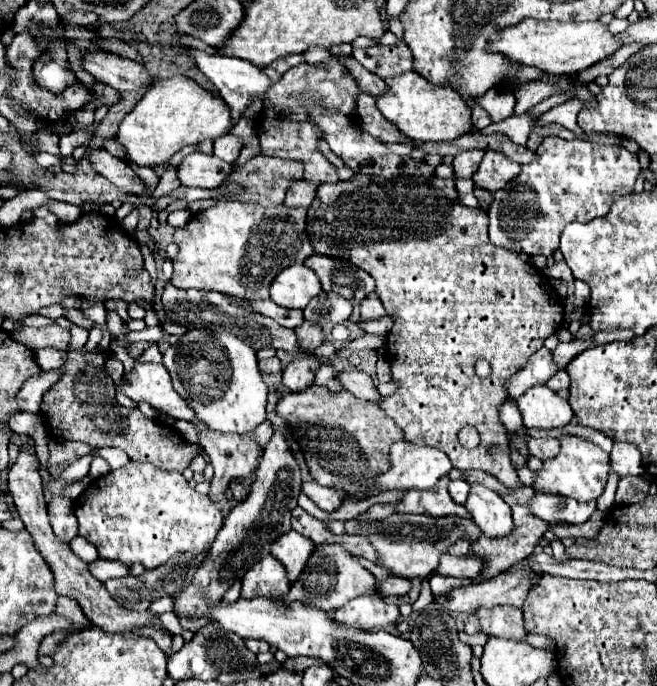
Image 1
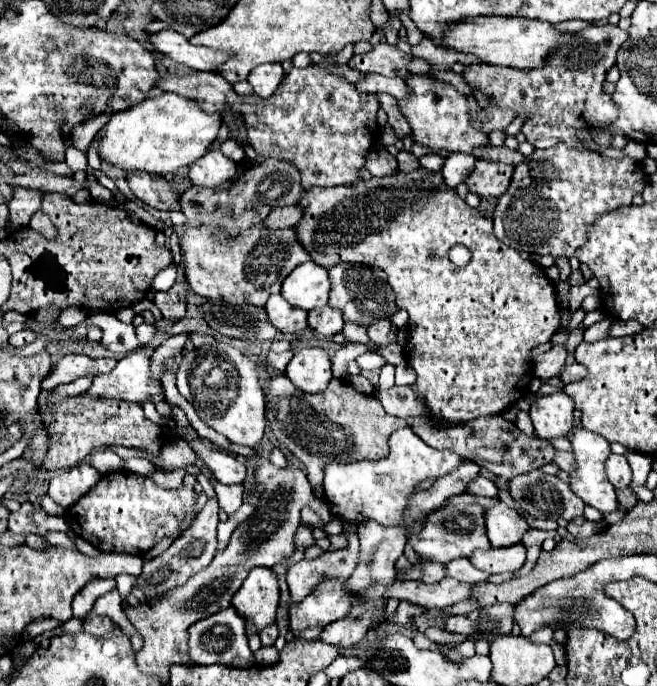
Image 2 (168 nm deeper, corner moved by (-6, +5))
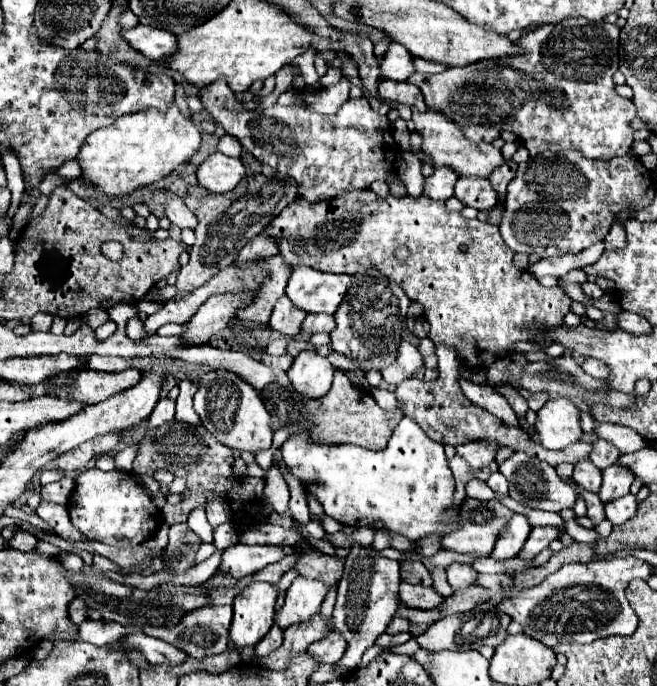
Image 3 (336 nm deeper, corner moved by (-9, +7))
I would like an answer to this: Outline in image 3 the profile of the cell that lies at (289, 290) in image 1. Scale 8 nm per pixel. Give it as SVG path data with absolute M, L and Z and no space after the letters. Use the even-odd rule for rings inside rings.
M296 267L288 279L286 295L306 313L334 313L346 295L350 275L322 273L312 267Z

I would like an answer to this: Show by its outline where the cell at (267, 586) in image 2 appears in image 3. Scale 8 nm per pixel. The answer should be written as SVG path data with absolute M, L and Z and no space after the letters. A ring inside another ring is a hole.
M252 581L234 599L234 619L230 627L230 639L234 645L256 645L274 625L274 605L278 589L266 581Z

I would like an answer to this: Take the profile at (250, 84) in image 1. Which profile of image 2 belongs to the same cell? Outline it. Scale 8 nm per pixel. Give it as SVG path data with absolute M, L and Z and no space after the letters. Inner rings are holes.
M163 29L159 33L153 33L149 35L149 41L155 47L155 51L195 71L217 71L217 67L229 59L227 53L213 51L209 47L191 45L187 37L179 35L173 29Z

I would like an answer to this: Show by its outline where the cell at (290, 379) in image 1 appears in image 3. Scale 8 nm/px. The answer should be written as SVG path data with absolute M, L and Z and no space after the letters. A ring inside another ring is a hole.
M308 349L300 351L292 367L288 369L288 377L294 389L310 399L322 397L330 391L332 375L334 375L332 363L326 357L318 355L316 351L308 351Z

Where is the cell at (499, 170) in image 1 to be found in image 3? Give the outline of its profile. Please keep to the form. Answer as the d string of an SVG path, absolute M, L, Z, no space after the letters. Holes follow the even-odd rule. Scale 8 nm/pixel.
M460 177L456 187L454 187L454 195L470 207L476 209L492 209L498 203L498 193L492 187L492 183L484 177Z

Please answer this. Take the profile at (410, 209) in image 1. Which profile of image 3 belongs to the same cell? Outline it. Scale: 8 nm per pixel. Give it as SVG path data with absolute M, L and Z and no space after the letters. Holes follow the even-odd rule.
M366 189L366 191L346 191L346 195L336 195L328 201L318 201L318 203L310 203L306 201L304 197L298 197L294 199L266 229L270 235L278 237L280 239L280 255L290 261L292 267L300 267L300 265L308 265L312 269L318 269L318 271L328 271L328 273L356 273L360 269L366 269L366 267L376 267L378 271L382 271L386 277L390 277L394 283L402 285L402 291L406 293L406 297L410 301L418 301L422 307L424 307L424 321L428 321L430 325L430 331L428 331L428 337L432 339L434 345L446 345L450 347L456 355L458 355L458 363L464 367L464 369L488 369L490 365L494 365L496 361L502 361L510 355L510 351L514 351L516 343L520 341L534 341L538 335L540 335L540 329L554 329L554 327L560 327L564 323L564 315L570 311L570 297L556 285L556 287L544 287L538 283L538 279L528 271L528 269L520 269L514 265L514 251L510 251L510 247L506 247L506 243L502 241L500 237L500 231L496 225L492 223L484 223L484 221L478 221L478 219L466 219L462 217L462 213L456 213L456 211L448 211L446 209L446 203L444 201L436 201L436 199L430 199L428 195L420 195L420 197L410 197L410 195L404 195L404 197L394 197L394 195L388 195L384 199L380 199L374 191ZM396 247L408 247L410 249L410 257L406 261L398 261L394 257L394 249Z

